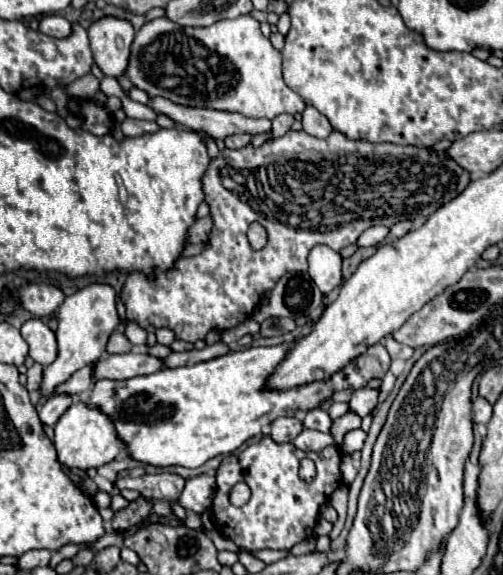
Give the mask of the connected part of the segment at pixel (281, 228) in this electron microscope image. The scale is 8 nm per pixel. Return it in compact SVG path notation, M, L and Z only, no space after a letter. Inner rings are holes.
M287 131L283 137L263 143L259 149L253 145L225 149L209 163L201 179L205 203L209 205L213 219L207 247L195 257L179 257L173 263L173 269L153 269L151 275L139 271L129 273L121 291L121 299L127 305L127 319L141 327L167 327L175 333L175 339L189 343L205 339L213 329L231 329L253 315L261 297L273 289L281 275L289 271L305 271L307 255L315 245L327 245L339 251L355 243L357 237L373 225L393 227L395 223L415 219L417 215L429 217L441 205L455 199L469 181L469 173L445 153L413 145L403 147L393 143L353 141L337 131L327 139L311 137L305 131ZM255 221L267 229L269 237L261 251L253 251L245 235Z

